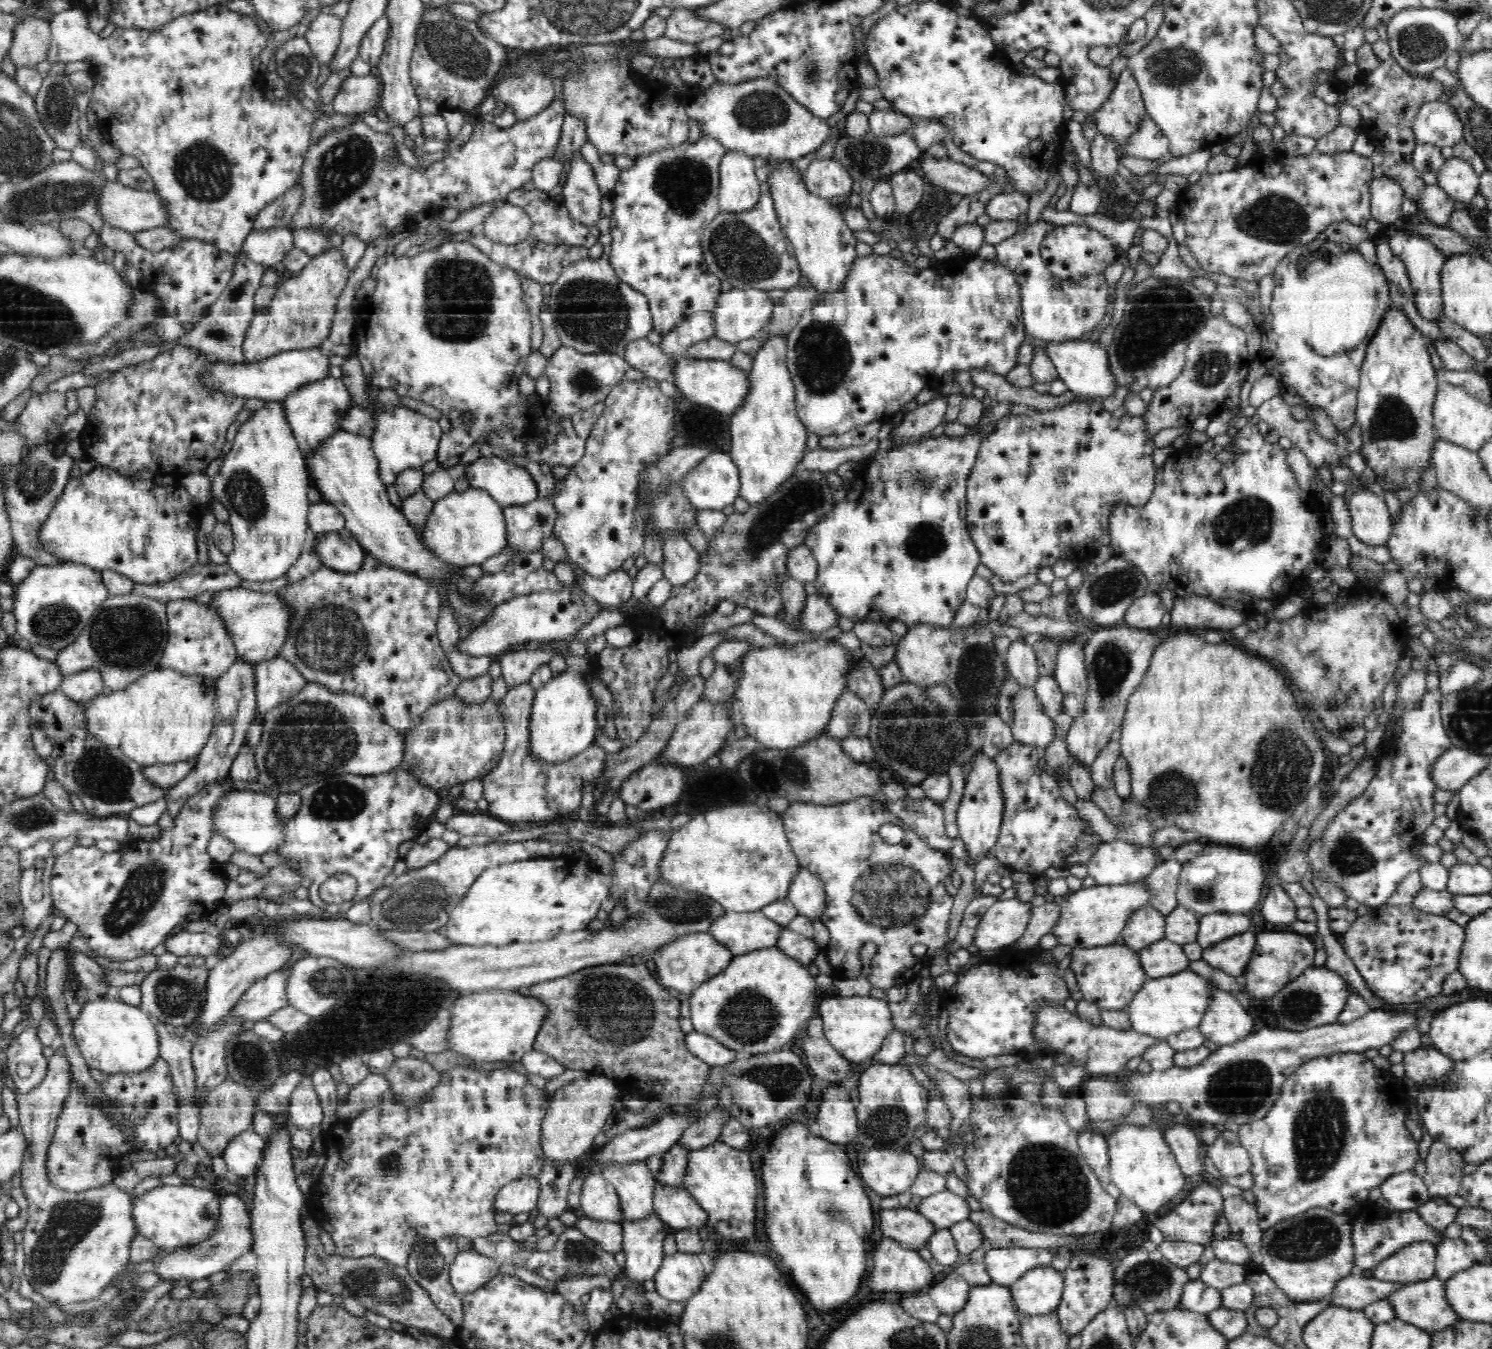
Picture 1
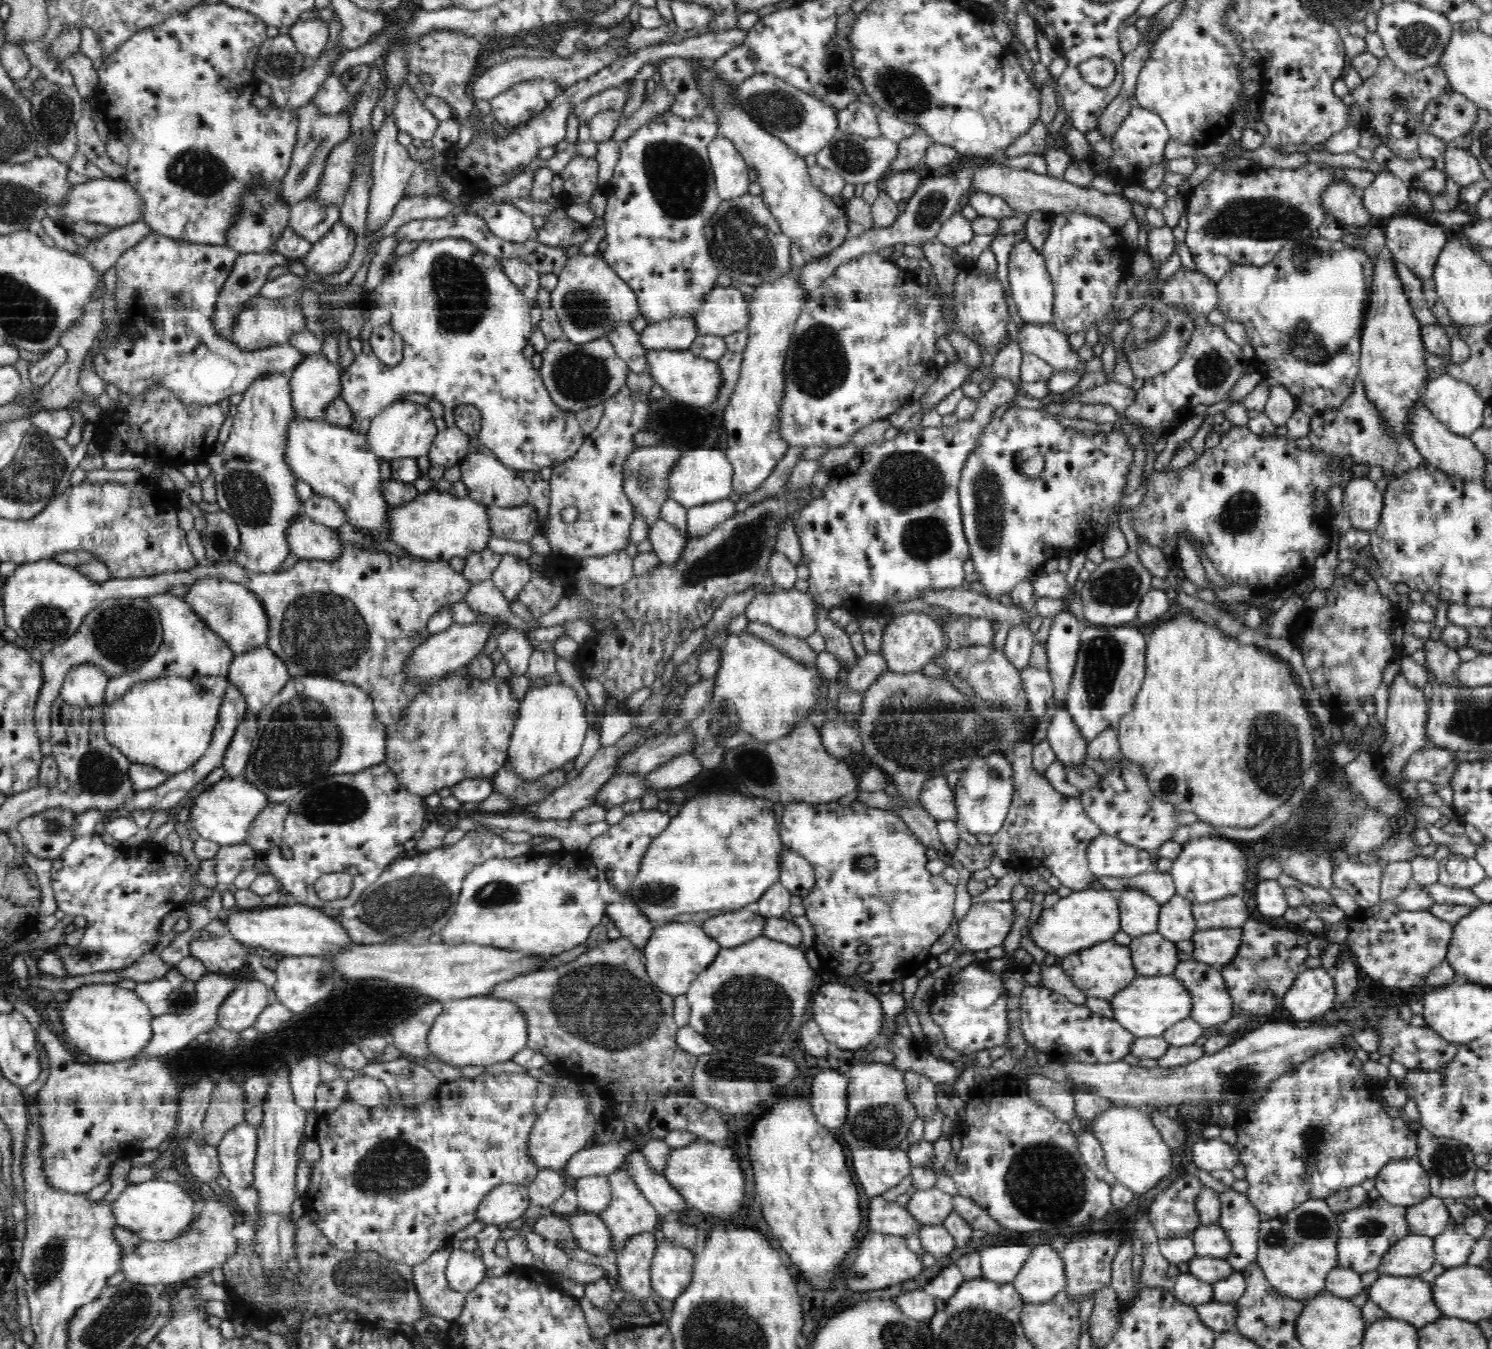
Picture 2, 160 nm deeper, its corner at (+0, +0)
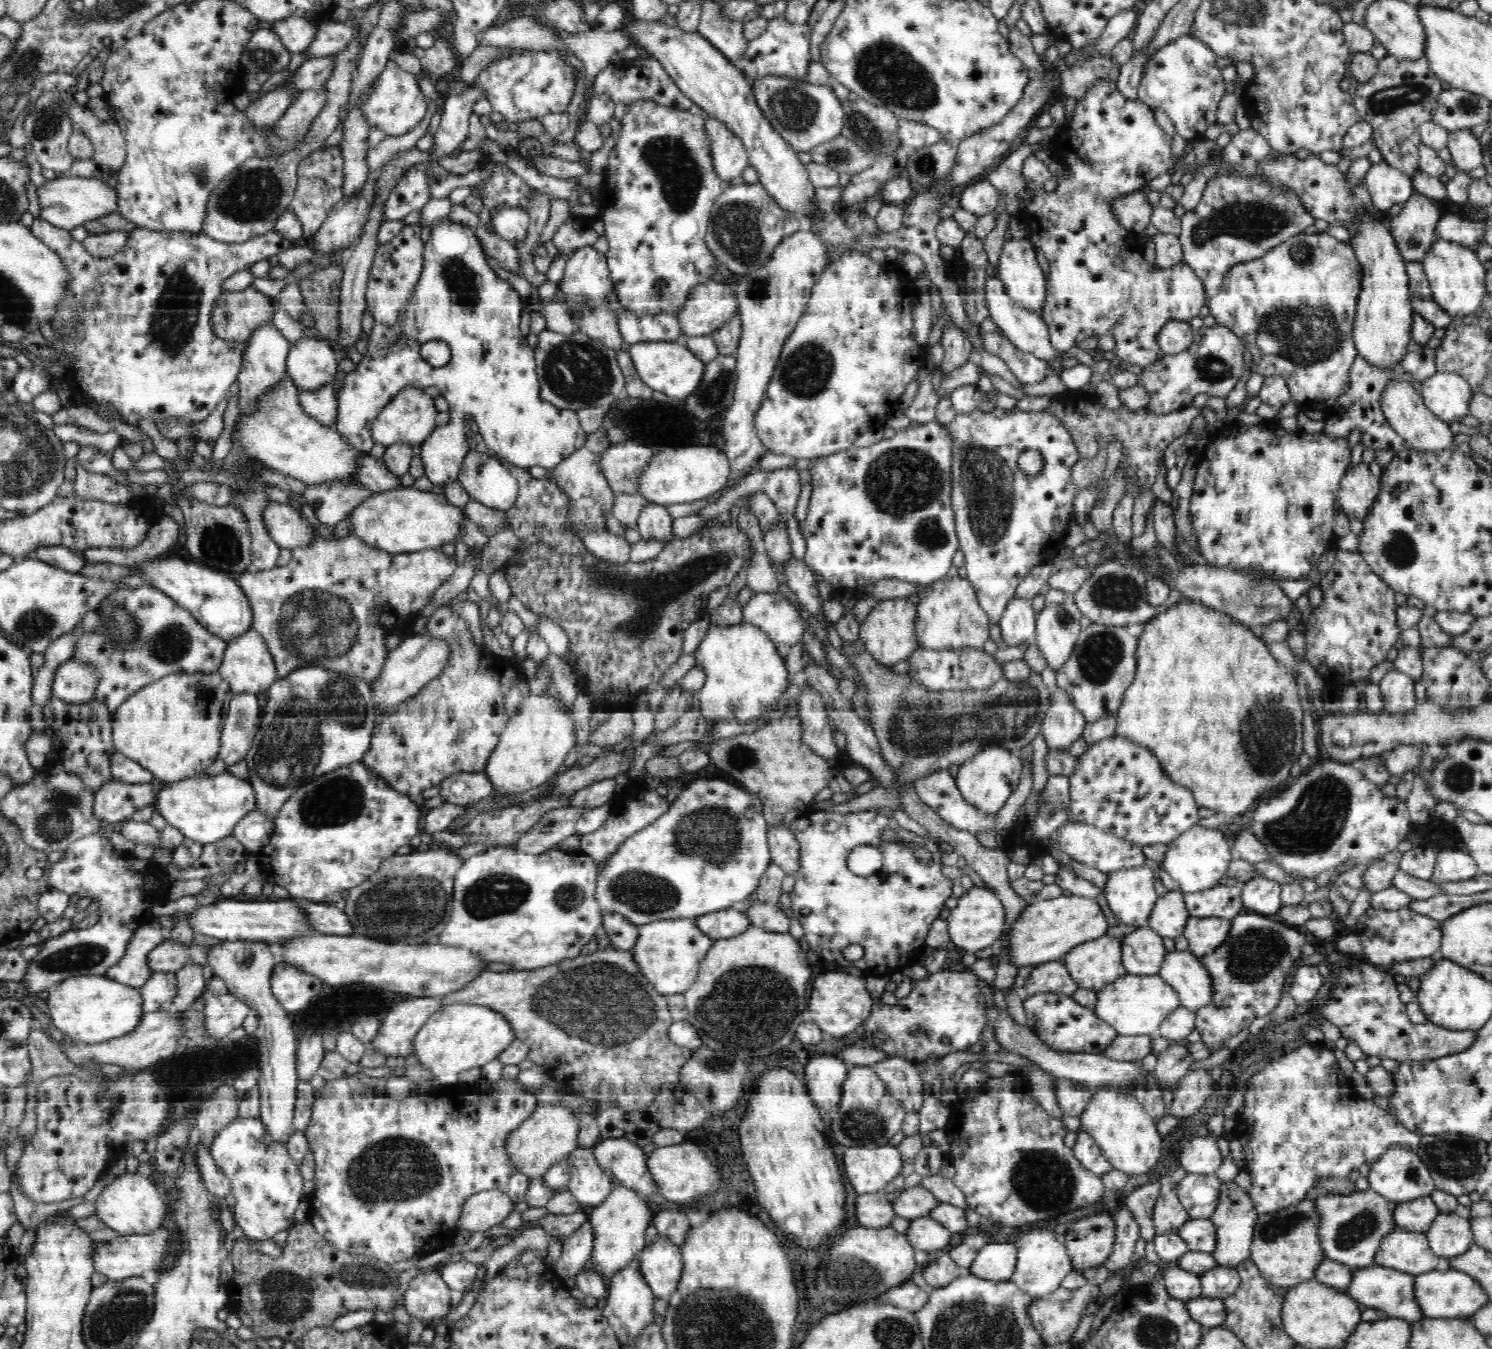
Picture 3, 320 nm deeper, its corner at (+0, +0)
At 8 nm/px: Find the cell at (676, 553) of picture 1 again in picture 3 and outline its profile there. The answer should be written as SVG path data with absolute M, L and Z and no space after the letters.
M655 503L646 504L637 520L642 539L656 539L664 541L664 544L674 540L671 536L672 523L673 518L669 511L663 505Z

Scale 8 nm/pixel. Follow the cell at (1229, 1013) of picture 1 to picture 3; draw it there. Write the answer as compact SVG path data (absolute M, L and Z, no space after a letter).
M1167 950L1158 974L1176 990L1183 1007L1194 1013L1200 1007L1211 1006L1215 993L1211 973L1189 950Z

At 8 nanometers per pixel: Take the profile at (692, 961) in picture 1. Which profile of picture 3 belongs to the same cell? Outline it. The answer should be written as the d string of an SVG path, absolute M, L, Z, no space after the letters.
M683 918L639 925L638 938L632 949L639 971L656 992L663 995L683 994L694 984L700 961L706 956L712 943L714 939L697 927L694 918Z

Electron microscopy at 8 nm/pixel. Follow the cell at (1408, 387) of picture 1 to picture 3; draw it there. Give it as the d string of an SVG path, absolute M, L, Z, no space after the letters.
M1362 208L1360 219L1349 231L1351 239L1348 242L1355 250L1363 273L1363 291L1355 308L1352 333L1355 347L1366 363L1377 368L1394 368L1406 356L1408 346L1412 344L1414 312L1406 263L1397 251L1390 225L1386 226L1380 217L1370 215L1368 210Z

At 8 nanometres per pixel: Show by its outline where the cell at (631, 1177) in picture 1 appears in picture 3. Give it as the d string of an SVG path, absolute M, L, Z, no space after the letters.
M615 1183L613 1192L604 1200L604 1203L594 1207L588 1221L594 1229L594 1250L592 1250L591 1259L596 1267L596 1272L606 1281L640 1255L646 1247L644 1236L655 1218L647 1201L634 1190Z

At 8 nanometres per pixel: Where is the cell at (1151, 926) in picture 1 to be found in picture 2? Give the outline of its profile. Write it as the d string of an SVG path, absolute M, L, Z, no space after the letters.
M1134 887L1119 892L1121 929L1132 938L1156 932L1159 928L1161 904L1148 893Z

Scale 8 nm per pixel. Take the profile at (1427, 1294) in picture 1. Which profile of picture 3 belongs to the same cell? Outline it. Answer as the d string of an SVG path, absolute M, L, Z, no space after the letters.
M1374 1265L1363 1268L1362 1270L1354 1269L1352 1271L1352 1280L1347 1286L1345 1292L1358 1303L1364 1304L1368 1308L1375 1308L1385 1312L1387 1317L1406 1320L1408 1323L1416 1323L1425 1317L1424 1312L1418 1299L1416 1299L1416 1275L1409 1275L1407 1272L1396 1271L1380 1265Z

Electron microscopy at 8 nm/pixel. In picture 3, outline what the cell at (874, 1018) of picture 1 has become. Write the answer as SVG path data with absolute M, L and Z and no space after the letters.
M825 970L812 982L812 994L808 1003L808 1012L812 1022L816 1023L822 1032L830 1032L836 1038L842 1038L854 1032L868 1016L873 1007L873 998L865 986L864 975L855 971L854 974L837 970Z

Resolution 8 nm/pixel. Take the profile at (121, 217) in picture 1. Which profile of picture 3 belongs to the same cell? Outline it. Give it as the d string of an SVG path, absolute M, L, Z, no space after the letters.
M61 175L55 179L46 179L43 186L37 188L37 194L40 202L39 218L68 231L90 220L100 219L101 216L118 213L118 189L110 187L106 181L97 178Z

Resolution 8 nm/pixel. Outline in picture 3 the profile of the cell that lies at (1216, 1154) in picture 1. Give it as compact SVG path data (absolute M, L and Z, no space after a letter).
M1200 1133L1180 1149L1180 1166L1192 1174L1212 1174L1223 1163L1216 1136Z

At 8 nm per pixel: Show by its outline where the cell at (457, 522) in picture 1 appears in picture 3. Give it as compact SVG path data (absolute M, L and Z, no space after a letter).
M402 486L392 491L372 493L369 497L345 516L350 520L350 534L366 541L372 548L390 553L439 550L444 542L454 542L458 530L462 537L464 522L468 520L464 507L452 505L443 494L433 491Z

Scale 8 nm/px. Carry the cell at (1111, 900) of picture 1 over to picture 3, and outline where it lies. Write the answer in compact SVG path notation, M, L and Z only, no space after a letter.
M1059 896L1050 900L1034 898L1007 930L1005 942L1011 954L1010 962L1016 966L1042 964L1059 960L1079 944L1099 939L1107 934L1108 923L1094 897Z

